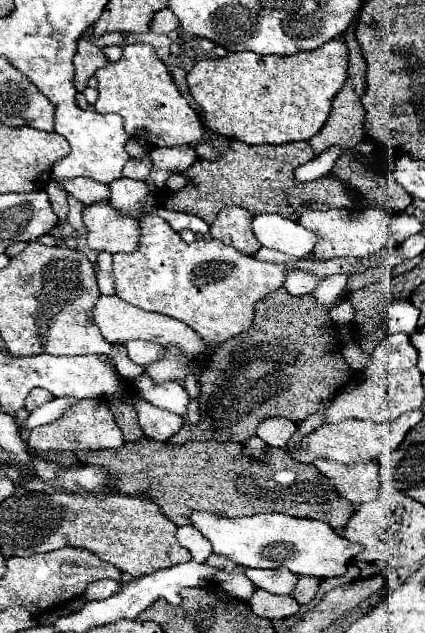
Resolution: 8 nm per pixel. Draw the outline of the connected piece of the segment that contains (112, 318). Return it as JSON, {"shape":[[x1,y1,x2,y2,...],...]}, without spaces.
{"shape":[[100,296,96,308,94,308,94,320,100,326,104,338,108,342,128,342,128,340,148,340,154,344,178,344,182,350,188,352,188,356,198,356,202,352,206,352,206,344,204,340,200,340,200,336,186,324,182,324,176,318,164,316,164,314,156,314,156,312,148,312,142,308,136,308,124,300,120,300,118,296]]}

